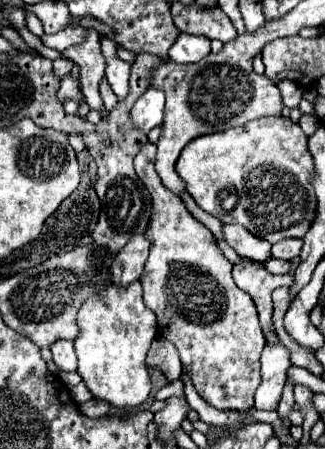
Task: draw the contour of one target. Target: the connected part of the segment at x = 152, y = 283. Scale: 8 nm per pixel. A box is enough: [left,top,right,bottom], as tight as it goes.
[134,143,264,411]

